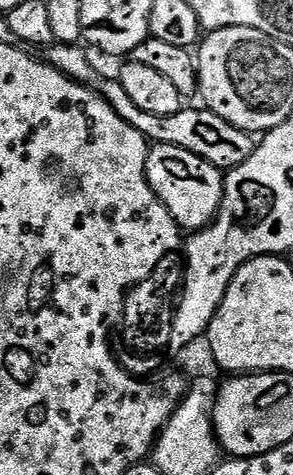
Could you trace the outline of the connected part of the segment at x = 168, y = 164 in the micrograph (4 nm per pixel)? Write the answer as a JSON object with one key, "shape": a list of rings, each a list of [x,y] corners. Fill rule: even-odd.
{"shape":[[[154,145],[150,150],[150,157],[146,160],[146,174],[150,179],[150,186],[156,191],[156,195],[164,203],[164,207],[168,207],[168,211],[174,216],[174,222],[183,230],[205,229],[218,216],[218,208],[222,206],[222,192],[226,189],[223,170],[192,155],[192,151],[184,151],[184,147]]]}

